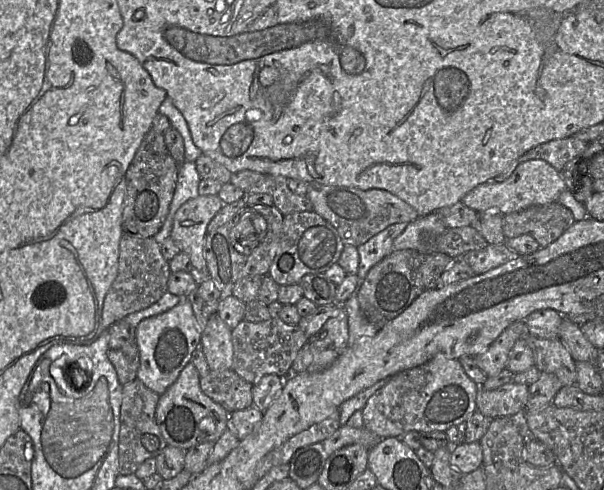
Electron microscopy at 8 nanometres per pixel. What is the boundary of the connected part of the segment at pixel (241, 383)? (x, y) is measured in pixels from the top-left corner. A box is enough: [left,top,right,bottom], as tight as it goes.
[200,368,253,414]

